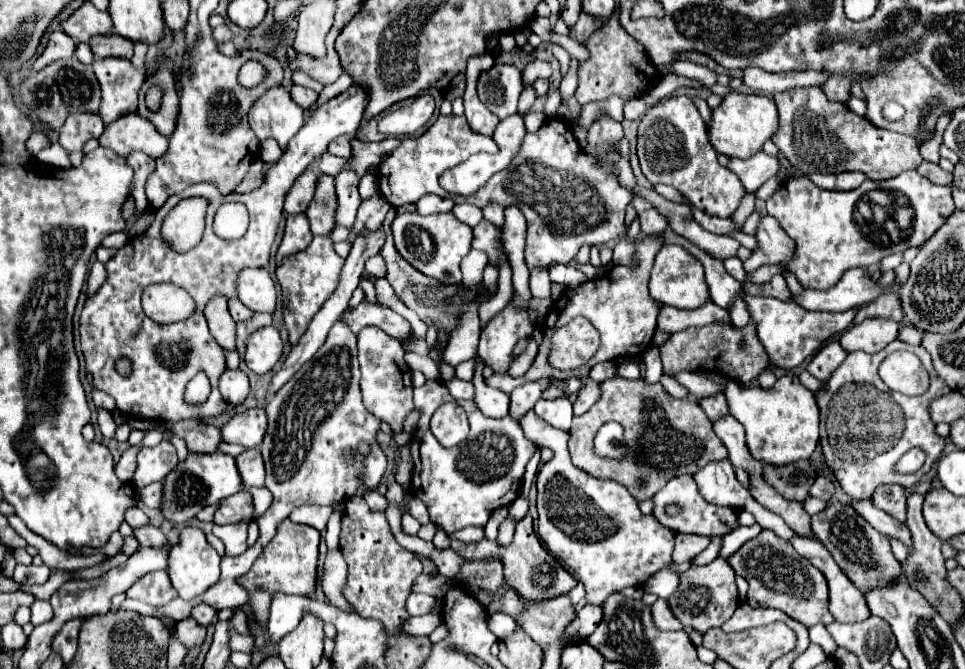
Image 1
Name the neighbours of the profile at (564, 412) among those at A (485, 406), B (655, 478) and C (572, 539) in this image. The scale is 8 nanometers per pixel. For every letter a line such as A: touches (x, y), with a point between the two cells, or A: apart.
A: apart
B: touches (570, 423)
C: touches (548, 422)

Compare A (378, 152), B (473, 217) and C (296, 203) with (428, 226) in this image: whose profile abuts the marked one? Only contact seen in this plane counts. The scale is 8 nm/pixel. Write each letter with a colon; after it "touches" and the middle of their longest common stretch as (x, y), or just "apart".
A: apart
B: touches (461, 220)
C: apart

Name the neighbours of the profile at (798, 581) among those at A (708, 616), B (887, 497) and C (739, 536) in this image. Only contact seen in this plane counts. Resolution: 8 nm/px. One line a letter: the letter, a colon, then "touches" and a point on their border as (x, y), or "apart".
A: touches (731, 567)
B: apart
C: touches (743, 544)

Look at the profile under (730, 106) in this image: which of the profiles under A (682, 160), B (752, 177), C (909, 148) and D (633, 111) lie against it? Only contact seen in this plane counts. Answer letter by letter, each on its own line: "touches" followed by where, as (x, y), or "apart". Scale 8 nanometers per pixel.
A: touches (710, 142)
B: touches (746, 158)
C: touches (778, 116)
D: apart

